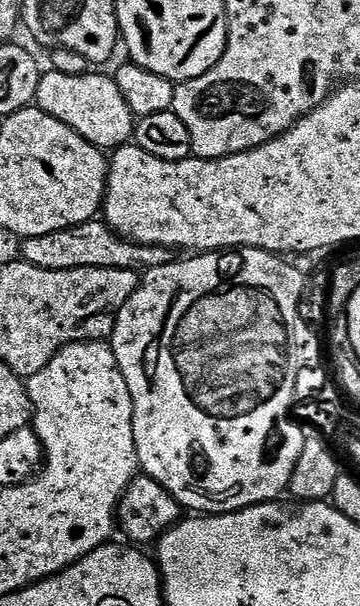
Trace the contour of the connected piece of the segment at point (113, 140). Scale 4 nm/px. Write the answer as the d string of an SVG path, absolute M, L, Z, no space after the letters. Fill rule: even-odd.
M48 70L40 78L35 103L39 110L57 117L57 121L72 127L97 148L114 149L132 142L137 119L131 114L125 97L121 97L121 89L117 89L110 74L66 75Z

